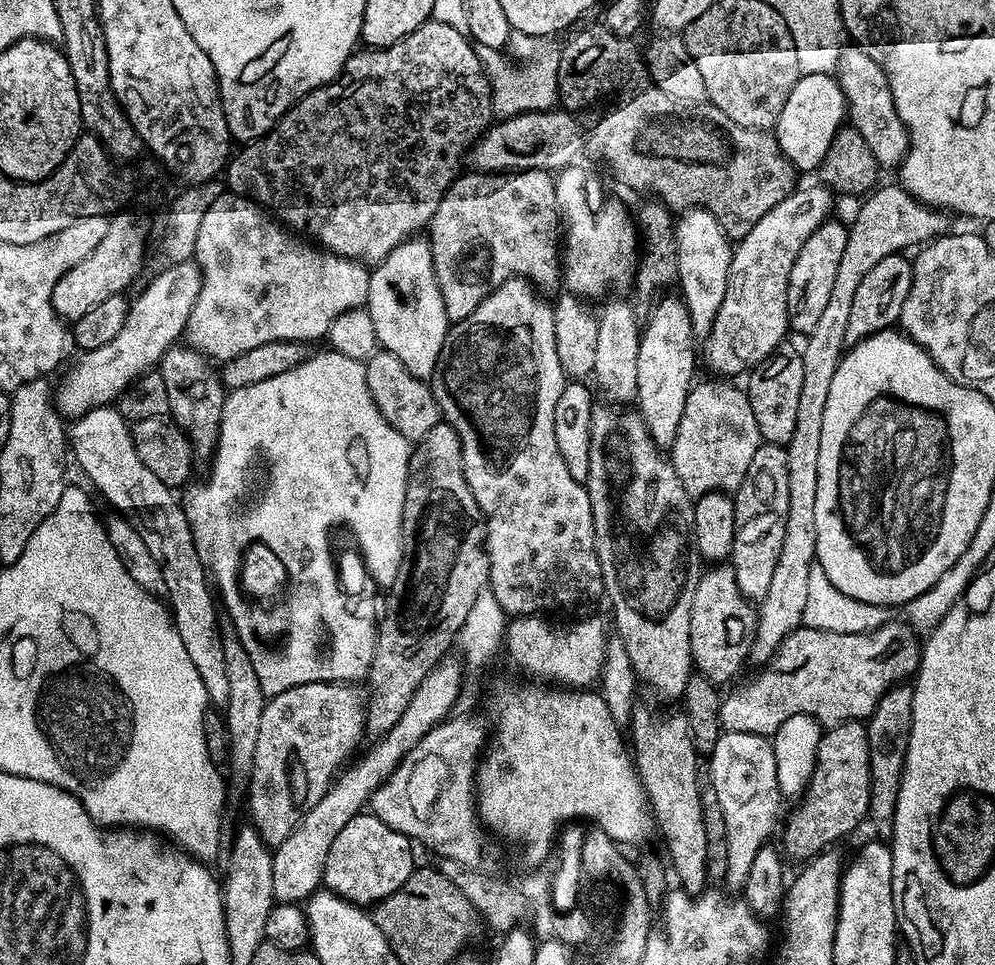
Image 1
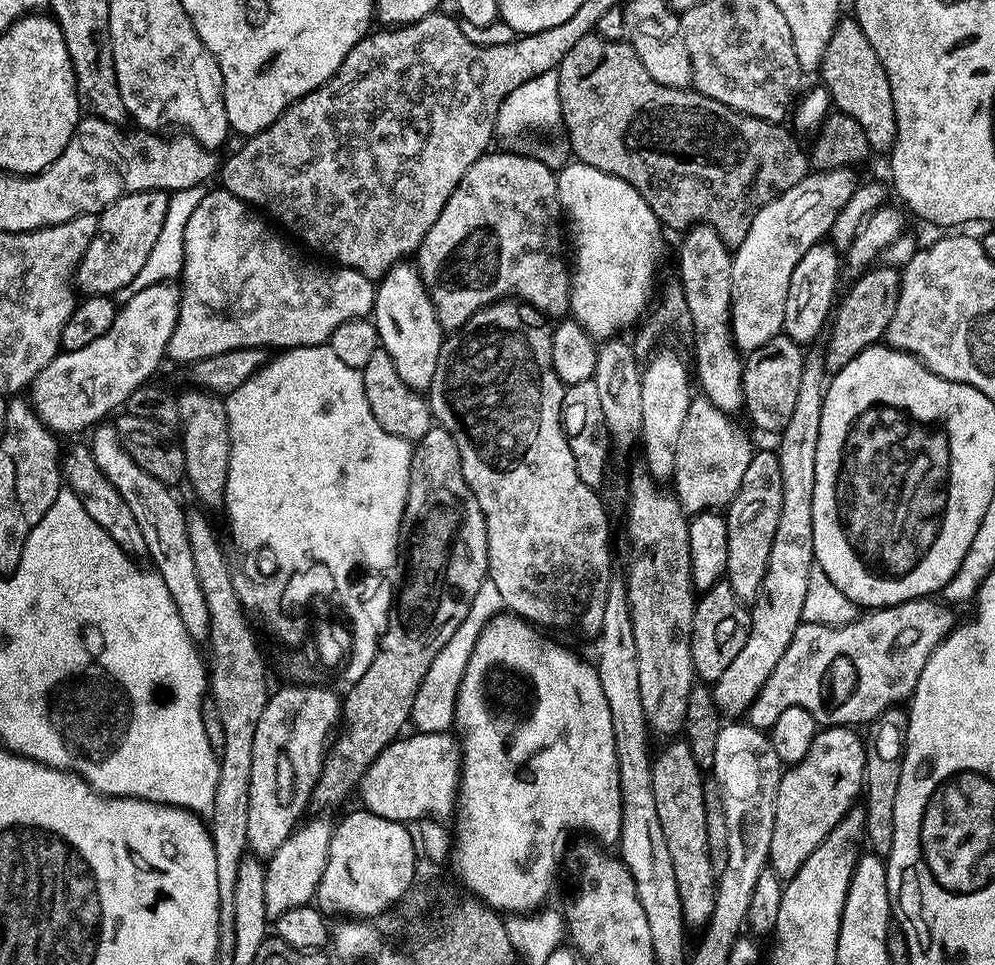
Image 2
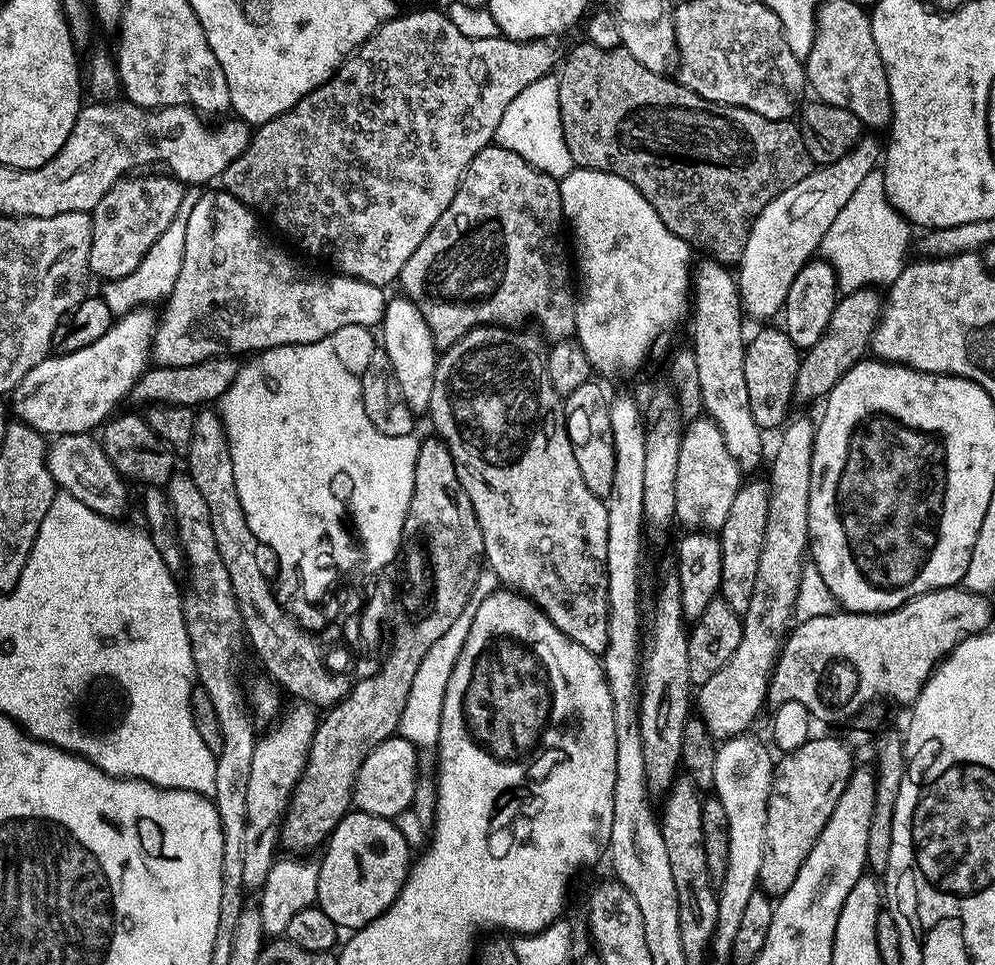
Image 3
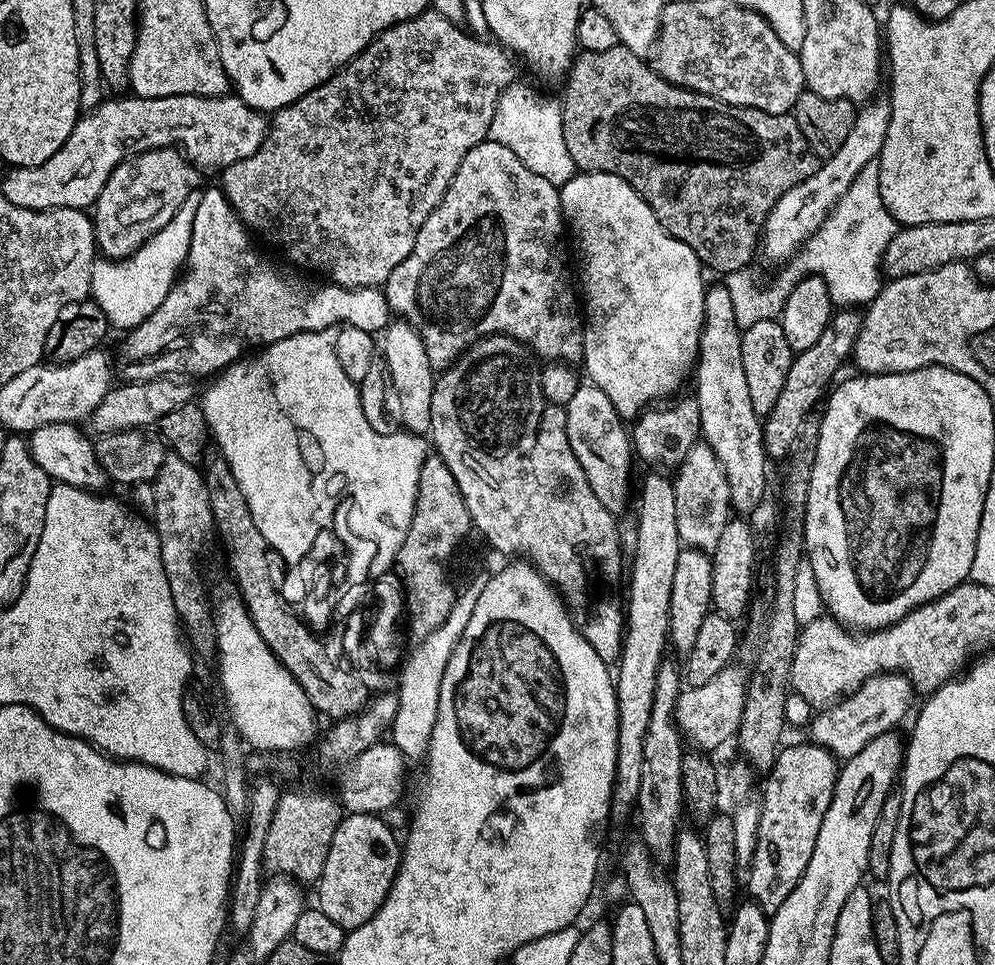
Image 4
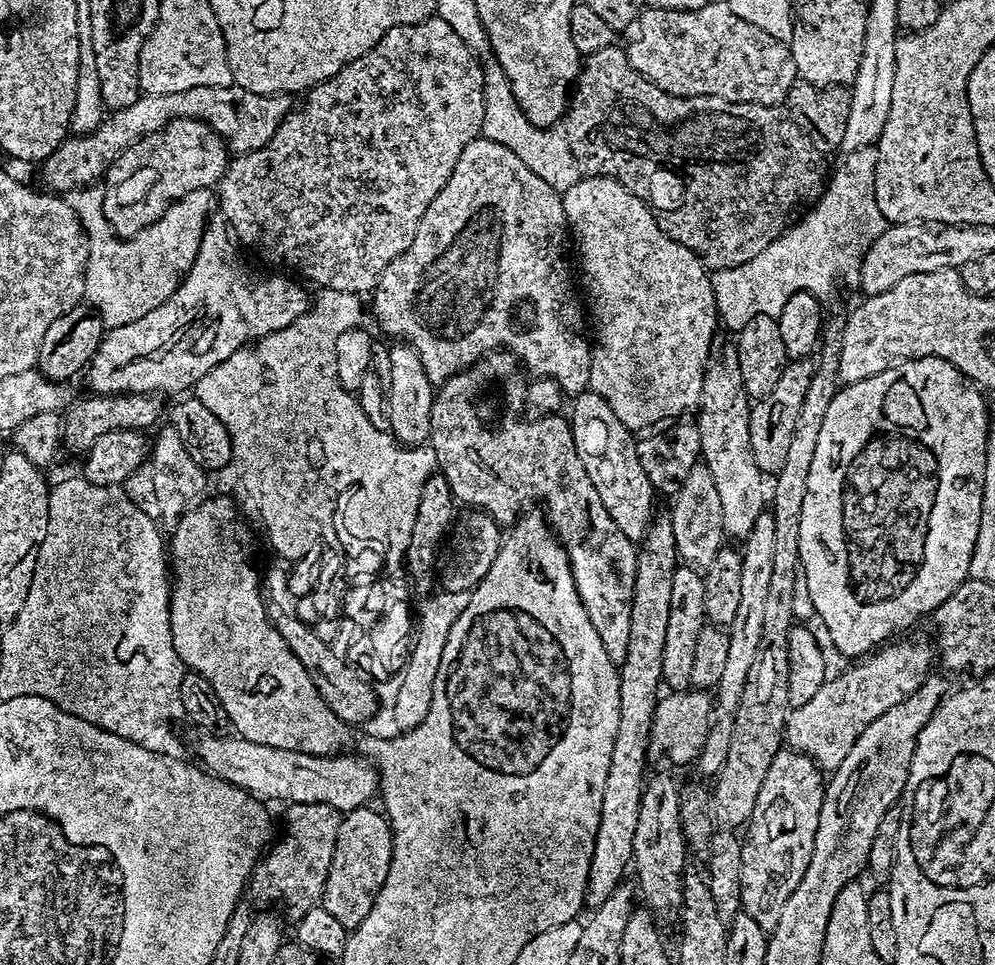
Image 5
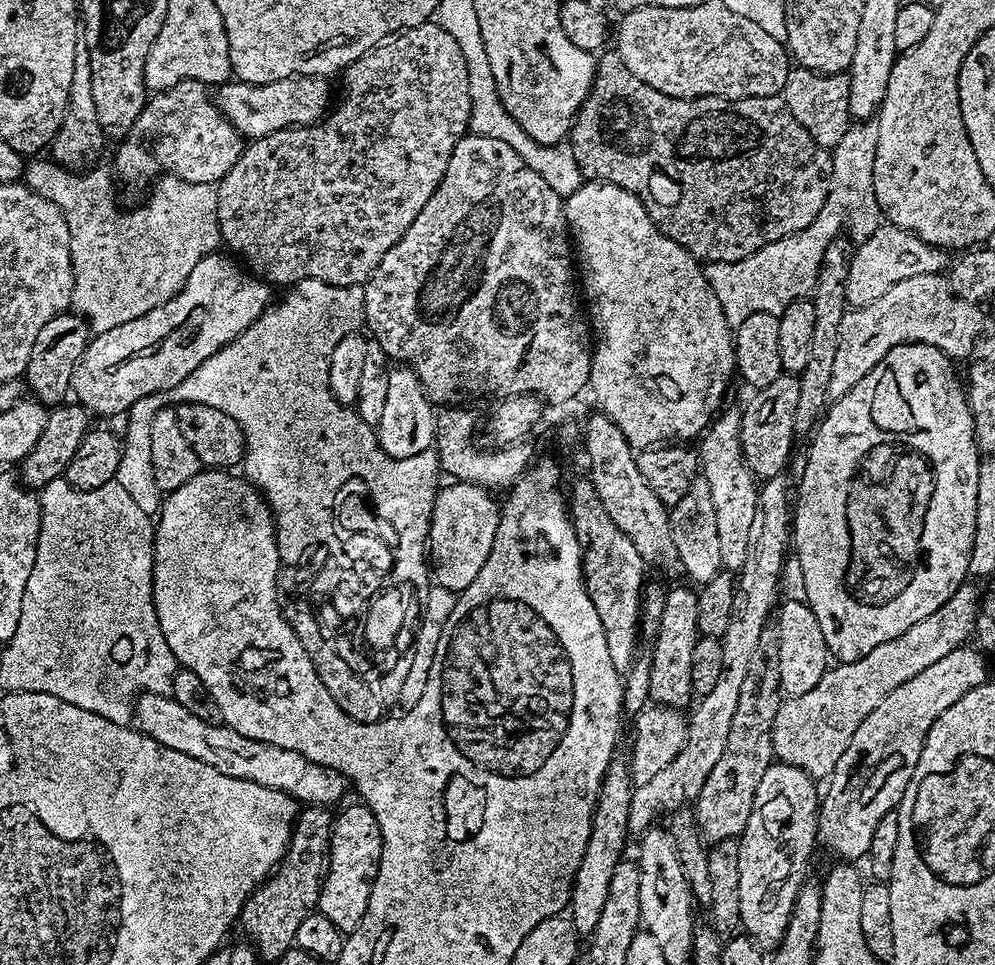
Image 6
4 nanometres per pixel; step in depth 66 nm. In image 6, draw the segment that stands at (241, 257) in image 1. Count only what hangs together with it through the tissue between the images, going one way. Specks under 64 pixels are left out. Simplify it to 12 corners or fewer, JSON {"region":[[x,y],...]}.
{"region":[[231,255],[91,337],[77,403],[116,416],[171,393],[268,311]]}

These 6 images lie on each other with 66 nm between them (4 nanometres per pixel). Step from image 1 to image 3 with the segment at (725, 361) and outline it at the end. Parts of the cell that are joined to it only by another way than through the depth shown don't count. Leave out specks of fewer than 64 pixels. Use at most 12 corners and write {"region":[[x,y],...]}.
{"region":[[861,135],[758,214],[738,265],[740,307],[768,322],[838,210],[877,171]]}

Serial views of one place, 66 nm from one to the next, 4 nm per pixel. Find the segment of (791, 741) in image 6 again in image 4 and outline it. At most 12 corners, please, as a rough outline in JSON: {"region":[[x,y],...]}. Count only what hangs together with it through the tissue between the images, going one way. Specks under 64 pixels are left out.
{"region":[[903,674],[871,676],[815,713],[811,743],[843,762],[912,704]]}

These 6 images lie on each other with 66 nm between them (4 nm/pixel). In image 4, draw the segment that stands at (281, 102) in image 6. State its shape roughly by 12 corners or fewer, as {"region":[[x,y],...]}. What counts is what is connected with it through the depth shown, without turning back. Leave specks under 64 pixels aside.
{"region":[[235,94],[105,98],[58,154],[12,168],[14,206],[88,210],[124,160],[250,158],[265,113]]}

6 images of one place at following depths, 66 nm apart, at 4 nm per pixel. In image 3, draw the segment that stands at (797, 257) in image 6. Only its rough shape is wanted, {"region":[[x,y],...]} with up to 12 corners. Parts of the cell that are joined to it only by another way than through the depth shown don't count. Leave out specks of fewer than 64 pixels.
{"region":[[866,174],[818,252],[841,293],[890,286],[913,225]]}

